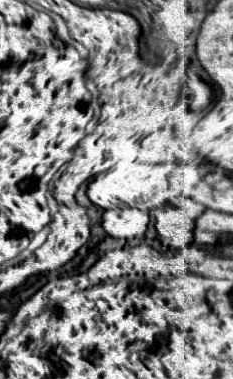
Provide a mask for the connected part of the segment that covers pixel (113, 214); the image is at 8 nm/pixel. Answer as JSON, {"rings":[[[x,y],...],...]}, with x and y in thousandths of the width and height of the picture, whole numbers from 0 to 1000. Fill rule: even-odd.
{"rings":[[[476,551],[442,562],[442,604],[502,631],[614,625],[639,583],[639,567],[597,551]]]}

